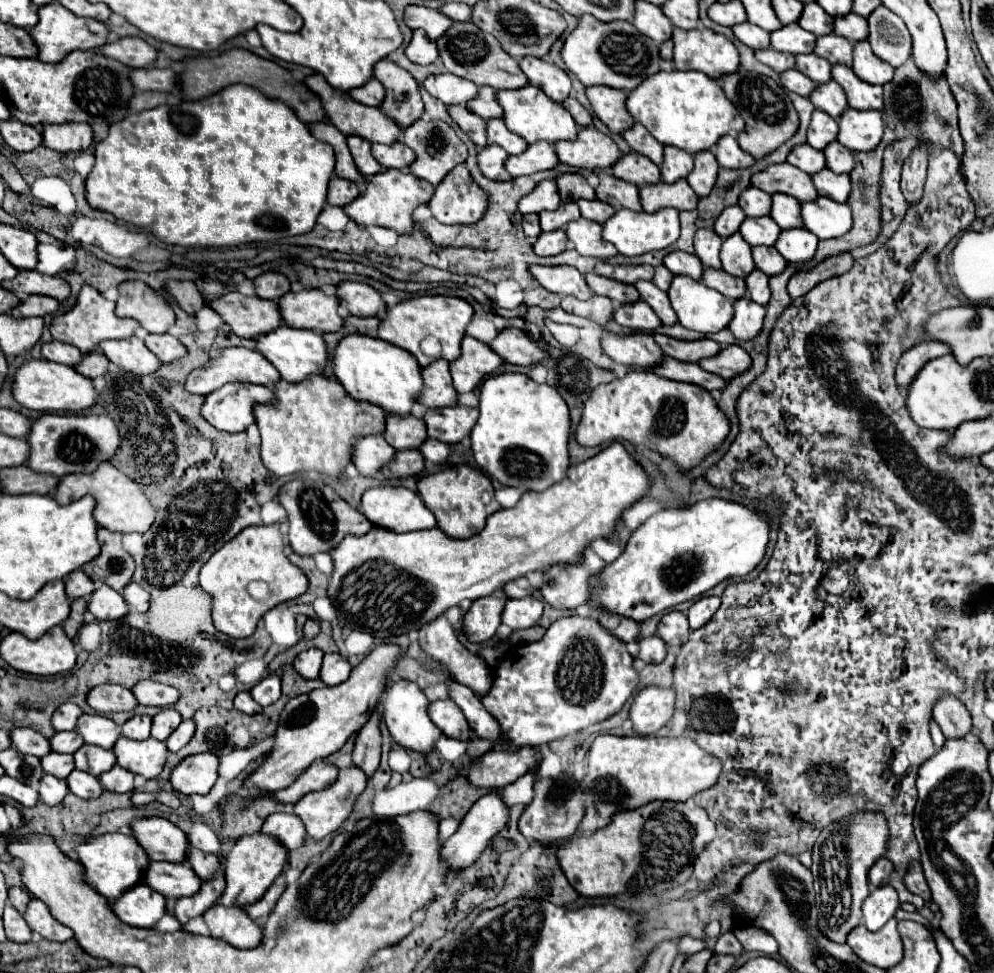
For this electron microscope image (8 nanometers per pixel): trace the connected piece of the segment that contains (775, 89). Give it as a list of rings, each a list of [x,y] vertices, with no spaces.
[[[735,72],[729,76],[719,78],[719,86],[727,94],[727,98],[737,106],[739,114],[743,116],[747,130],[739,134],[739,146],[747,154],[751,154],[755,160],[765,158],[771,154],[771,150],[777,150],[783,142],[787,142],[797,130],[799,130],[799,114],[793,108],[791,98],[787,96],[785,88],[777,84],[775,80],[761,76],[757,72]]]

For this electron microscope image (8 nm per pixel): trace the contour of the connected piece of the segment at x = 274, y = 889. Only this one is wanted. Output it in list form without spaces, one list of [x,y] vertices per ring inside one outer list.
[[[279,876],[273,884],[271,884],[271,888],[265,892],[265,896],[259,900],[259,902],[255,902],[255,904],[251,904],[251,906],[245,906],[245,912],[255,920],[255,922],[265,922],[265,918],[269,916],[269,912],[273,910],[273,906],[277,904],[277,898],[283,894],[283,890],[285,890],[285,878],[283,876]]]

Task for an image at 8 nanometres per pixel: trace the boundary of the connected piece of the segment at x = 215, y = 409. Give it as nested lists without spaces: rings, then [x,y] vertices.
[[[231,382],[231,384],[221,386],[221,390],[215,390],[205,396],[205,402],[201,406],[201,416],[221,432],[243,432],[243,430],[247,430],[247,426],[251,426],[255,422],[253,404],[257,404],[257,402],[275,402],[273,386]]]

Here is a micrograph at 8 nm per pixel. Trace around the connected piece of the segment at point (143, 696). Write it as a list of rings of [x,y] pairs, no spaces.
[[[141,680],[137,686],[133,686],[133,694],[137,696],[139,704],[159,706],[159,708],[169,708],[179,700],[177,688],[165,686],[153,680]]]

